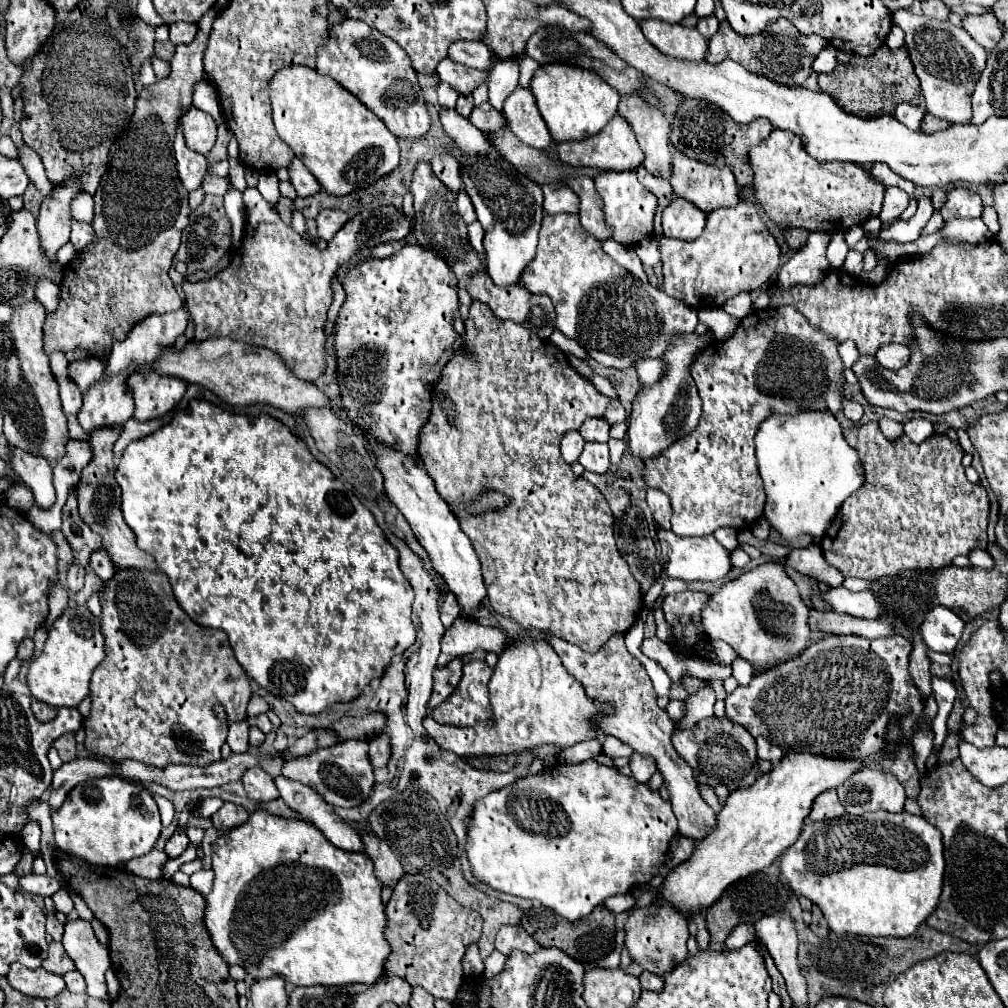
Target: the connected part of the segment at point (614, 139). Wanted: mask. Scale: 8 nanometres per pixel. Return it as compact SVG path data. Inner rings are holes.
M618 115L608 123L608 127L602 129L602 133L592 135L592 137L588 137L584 141L558 143L556 151L558 151L558 159L564 165L594 167L594 169L600 169L600 171L634 171L644 161L644 153L640 151L632 129Z

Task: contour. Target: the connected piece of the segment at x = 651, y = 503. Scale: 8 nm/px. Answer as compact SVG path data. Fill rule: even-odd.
M648 489L646 495L648 507L652 509L652 515L658 523L660 529L670 529L670 517L672 517L672 505L670 505L670 497L658 489Z

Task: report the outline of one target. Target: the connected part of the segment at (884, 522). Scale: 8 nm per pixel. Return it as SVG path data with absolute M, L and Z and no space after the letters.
M876 421L848 427L844 429L844 437L862 457L866 483L844 501L840 513L834 517L822 539L822 553L828 565L838 567L844 577L880 579L902 573L904 569L940 569L950 565L958 555L968 555L972 549L988 547L986 525L990 501L982 485L972 485L966 479L960 463L964 457L960 443L938 433L918 445L908 441L906 435L896 441L888 441Z

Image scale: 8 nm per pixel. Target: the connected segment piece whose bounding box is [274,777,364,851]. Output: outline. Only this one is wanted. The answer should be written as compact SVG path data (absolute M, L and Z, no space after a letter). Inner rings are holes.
M274 777L274 783L284 803L306 821L312 821L330 843L344 851L364 851L358 833L314 789L306 789L306 785L298 785L298 781L288 781L286 777Z

